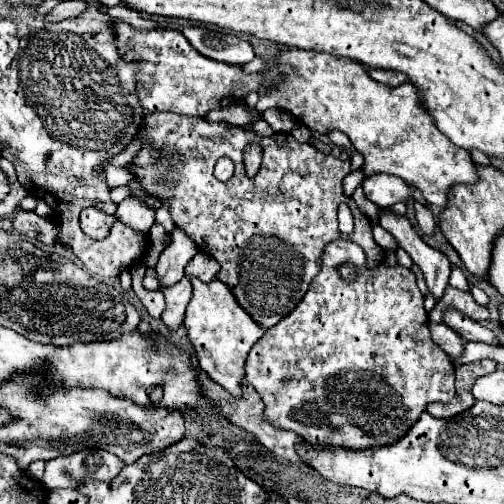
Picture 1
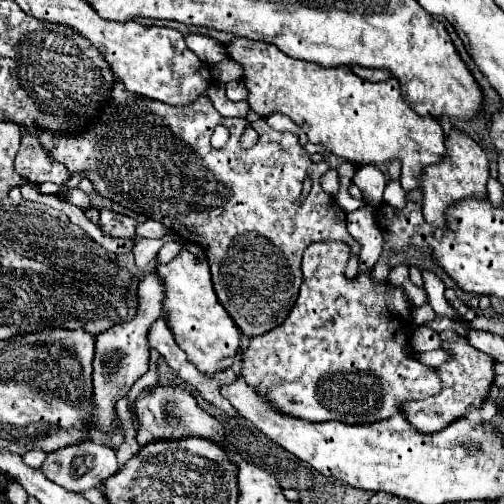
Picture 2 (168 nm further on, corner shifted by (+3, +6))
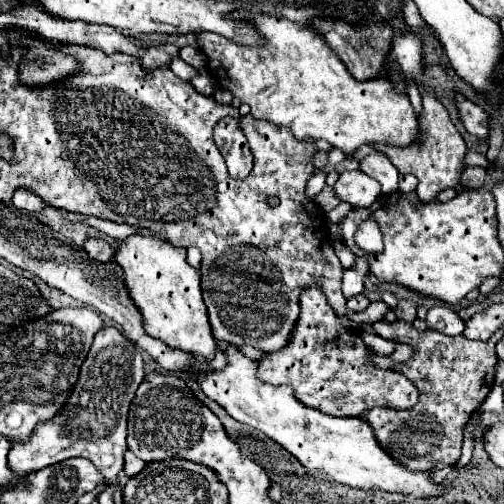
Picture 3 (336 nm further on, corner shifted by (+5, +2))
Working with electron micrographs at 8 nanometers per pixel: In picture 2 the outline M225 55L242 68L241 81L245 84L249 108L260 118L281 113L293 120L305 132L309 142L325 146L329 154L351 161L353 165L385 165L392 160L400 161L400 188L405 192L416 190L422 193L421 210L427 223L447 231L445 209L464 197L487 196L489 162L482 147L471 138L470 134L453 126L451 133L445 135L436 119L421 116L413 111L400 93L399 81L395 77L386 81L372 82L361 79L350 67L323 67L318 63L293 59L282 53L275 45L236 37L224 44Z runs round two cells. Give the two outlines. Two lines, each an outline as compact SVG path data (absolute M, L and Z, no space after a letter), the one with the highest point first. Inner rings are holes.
M236 37L224 44L225 55L242 68L241 81L245 84L249 108L260 118L281 113L293 120L305 132L309 142L325 146L329 154L351 161L353 165L385 165L392 160L400 161L400 188L405 192L419 191L422 168L442 161L445 153L443 129L431 116L421 116L413 111L400 93L399 81L395 77L386 81L372 82L361 79L350 67L323 67L318 63L293 59L282 53L275 45Z
M453 126L451 133L445 138L445 153L442 161L421 170L419 192L422 193L421 210L425 221L447 231L445 209L464 197L486 198L487 182L490 179L489 170L488 158L483 148L471 138L470 134L465 134Z

